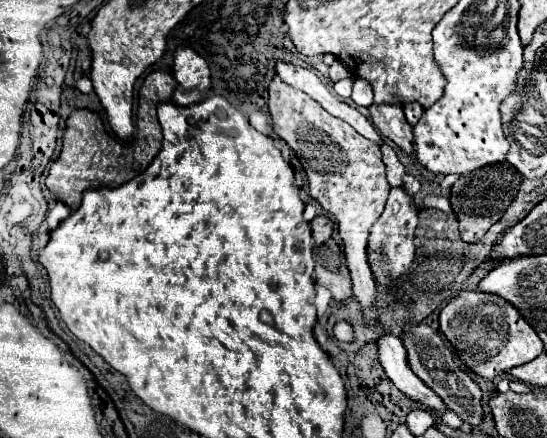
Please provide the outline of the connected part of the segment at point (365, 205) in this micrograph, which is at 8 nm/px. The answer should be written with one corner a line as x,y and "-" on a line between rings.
280,78
270,82
268,112
274,134
278,134
298,156
308,178
310,196
338,222
338,234
344,242
344,254
352,274
354,298
360,302
360,322
370,328
382,326
376,310
376,284
372,282
372,272
366,258
368,232
376,218
384,212
390,192
380,148
360,136
346,122
332,118
308,94
280,82

